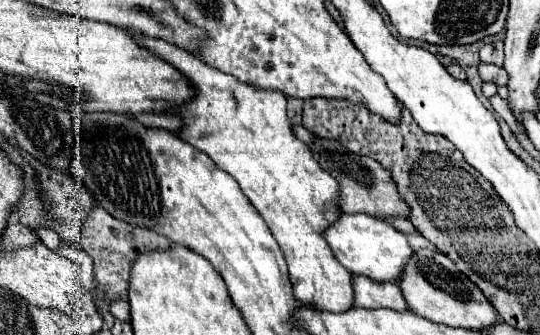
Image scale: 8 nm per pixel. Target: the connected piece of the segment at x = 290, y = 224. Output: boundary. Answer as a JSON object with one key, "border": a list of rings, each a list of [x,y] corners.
{"border":[[[134,35],[134,37],[138,43],[142,43],[142,47],[148,47],[158,57],[178,67],[178,71],[182,71],[196,87],[196,97],[178,109],[178,115],[184,119],[184,129],[180,131],[180,137],[192,143],[196,149],[204,151],[212,161],[218,161],[218,167],[230,173],[238,181],[244,195],[258,209],[258,213],[270,227],[272,235],[276,237],[286,257],[290,281],[294,285],[294,297],[300,303],[310,305],[312,309],[316,307],[318,311],[340,313],[340,311],[350,309],[354,305],[352,273],[346,271],[346,267],[338,263],[330,245],[324,239],[324,231],[332,223],[336,223],[336,219],[342,215],[342,209],[338,203],[340,187],[338,187],[338,181],[330,173],[326,173],[318,165],[318,161],[312,157],[310,147],[294,135],[292,123],[286,117],[286,97],[278,91],[256,89],[252,85],[240,83],[232,75],[226,75],[214,67],[208,67],[204,61],[196,59],[192,53],[172,43],[166,43],[162,39],[152,39],[144,35]]]}

